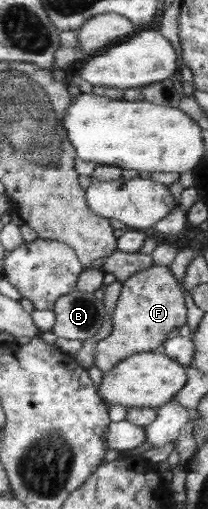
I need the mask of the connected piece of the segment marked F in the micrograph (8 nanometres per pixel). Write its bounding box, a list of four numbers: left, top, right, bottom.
[93,265,187,373]

